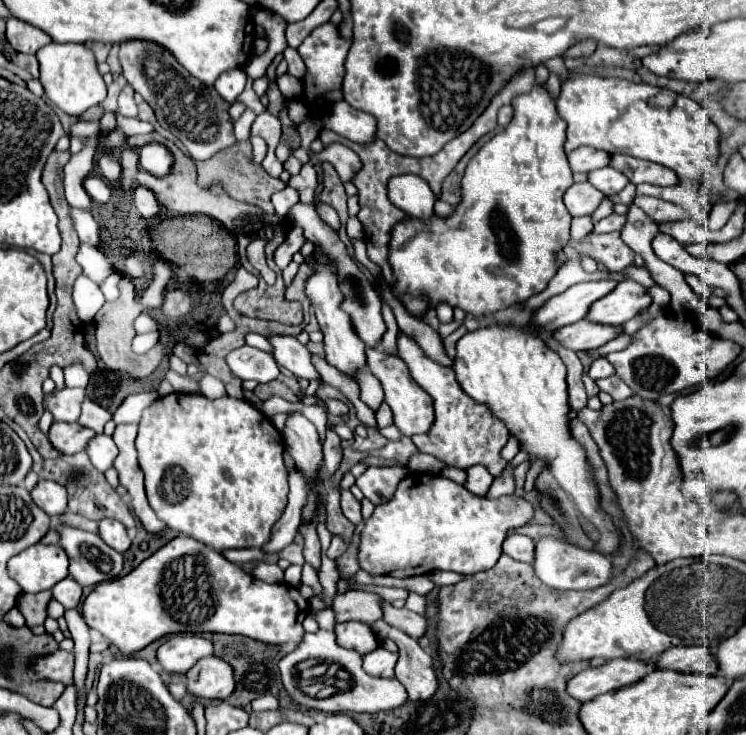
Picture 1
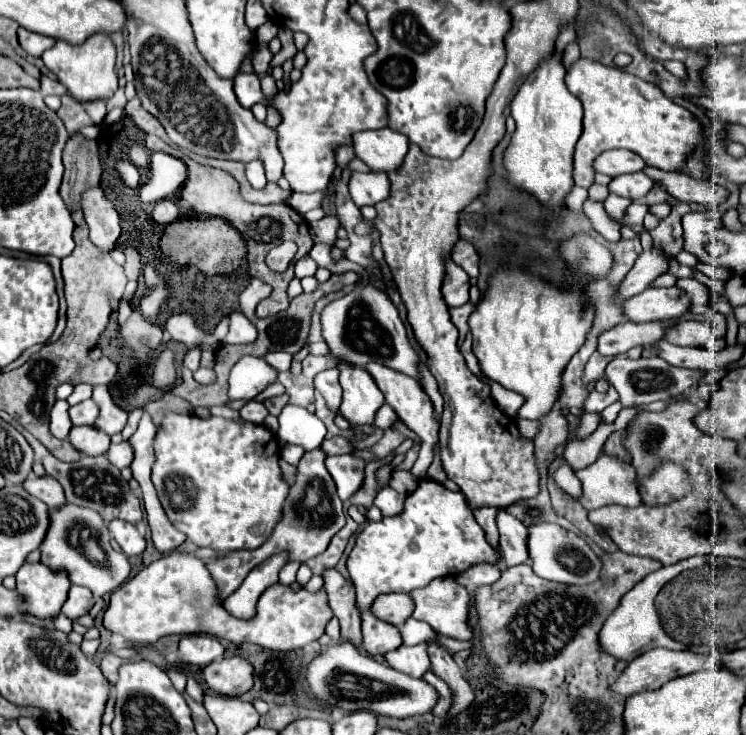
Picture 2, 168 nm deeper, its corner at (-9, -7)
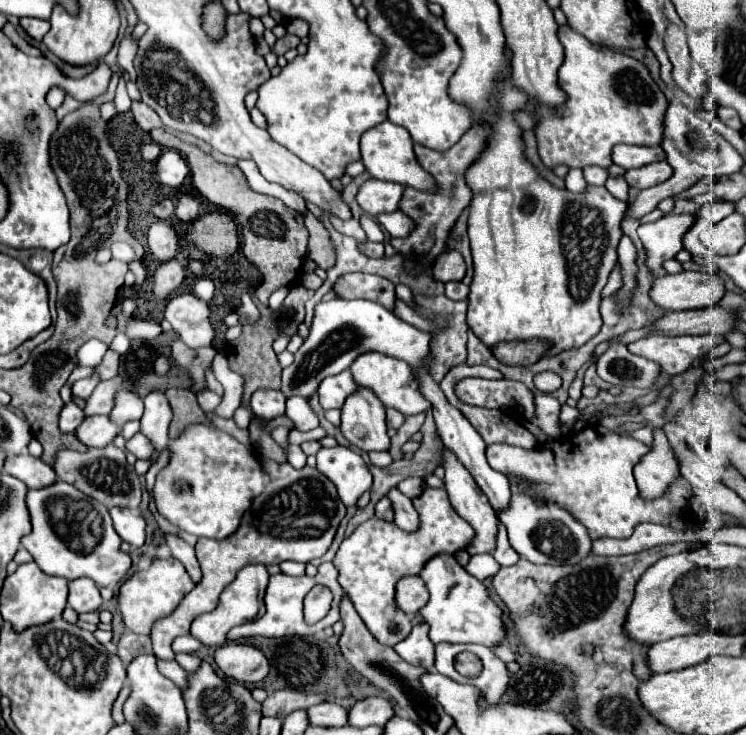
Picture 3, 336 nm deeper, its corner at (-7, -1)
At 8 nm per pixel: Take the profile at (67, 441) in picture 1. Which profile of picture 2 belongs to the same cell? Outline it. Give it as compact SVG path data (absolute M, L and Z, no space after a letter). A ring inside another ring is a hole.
M73 426L69 432L69 442L83 454L99 456L111 446L111 436L95 426Z

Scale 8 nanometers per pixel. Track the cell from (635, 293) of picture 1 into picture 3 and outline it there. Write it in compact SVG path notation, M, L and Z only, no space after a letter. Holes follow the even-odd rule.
M705 272L661 274L655 278L649 298L665 310L693 310L717 304L725 292L723 280Z

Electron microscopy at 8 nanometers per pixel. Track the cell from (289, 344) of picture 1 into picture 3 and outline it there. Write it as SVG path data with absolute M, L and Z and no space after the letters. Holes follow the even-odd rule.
M343 370L341 374L335 376L327 376L321 384L319 384L319 402L323 406L323 410L329 408L341 408L345 398L355 390L355 382L353 382L353 374L349 370Z

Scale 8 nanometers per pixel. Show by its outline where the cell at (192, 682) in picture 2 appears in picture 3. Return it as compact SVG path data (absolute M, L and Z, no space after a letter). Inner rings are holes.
M177 654L175 660L187 670L187 672L193 672L193 670L199 670L201 666L201 658L195 656L195 654Z

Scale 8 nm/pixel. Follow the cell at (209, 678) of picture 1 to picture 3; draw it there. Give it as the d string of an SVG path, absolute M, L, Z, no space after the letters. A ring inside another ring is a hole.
M225 644L215 650L217 668L237 682L259 682L269 672L269 662L261 650L249 644Z

